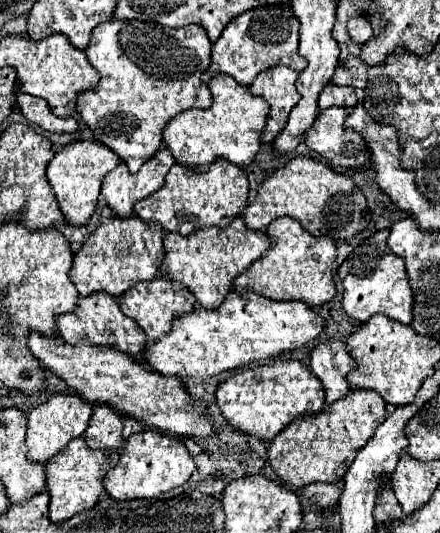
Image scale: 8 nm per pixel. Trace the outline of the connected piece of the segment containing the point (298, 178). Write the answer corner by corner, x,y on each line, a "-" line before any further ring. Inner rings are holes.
308,156
292,158
284,168
270,174
258,188
256,198
244,210
244,222
250,230
266,230
280,216
296,218
310,234
348,240
362,232
370,222
370,212
360,188
344,174
334,172
324,162

